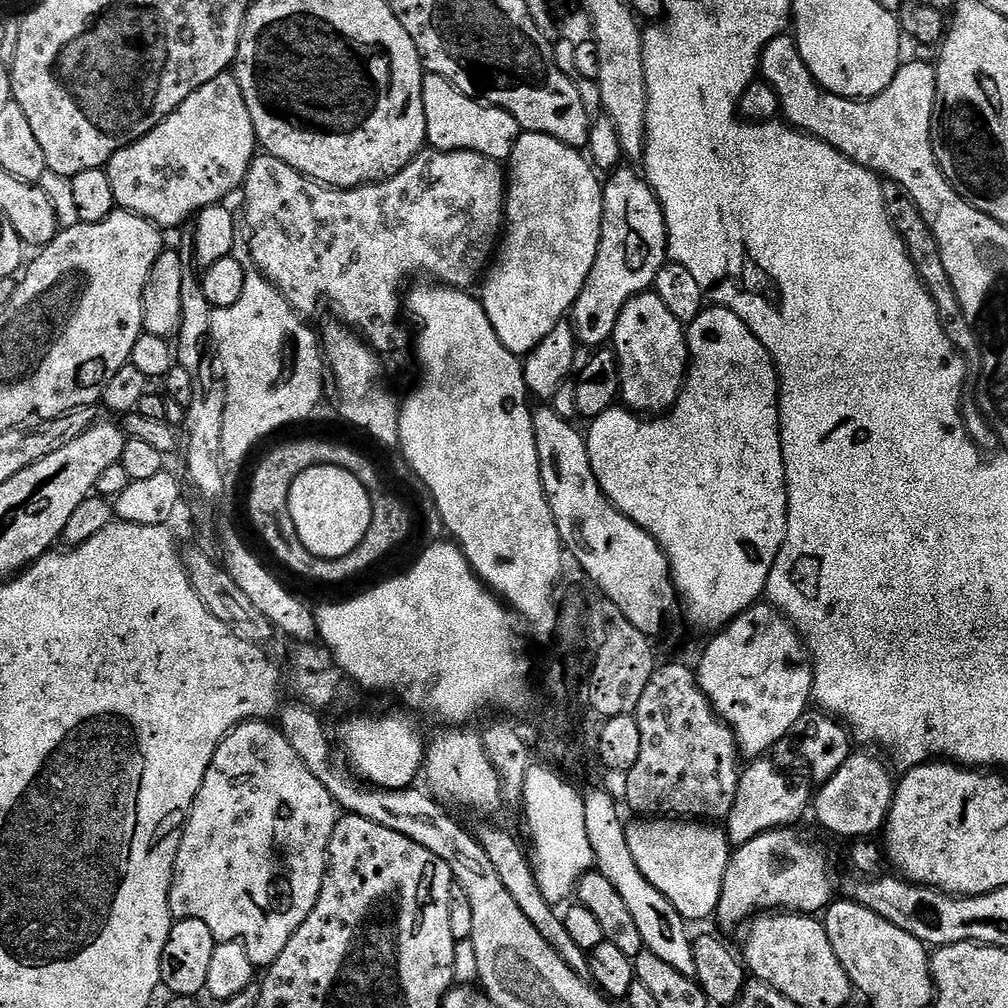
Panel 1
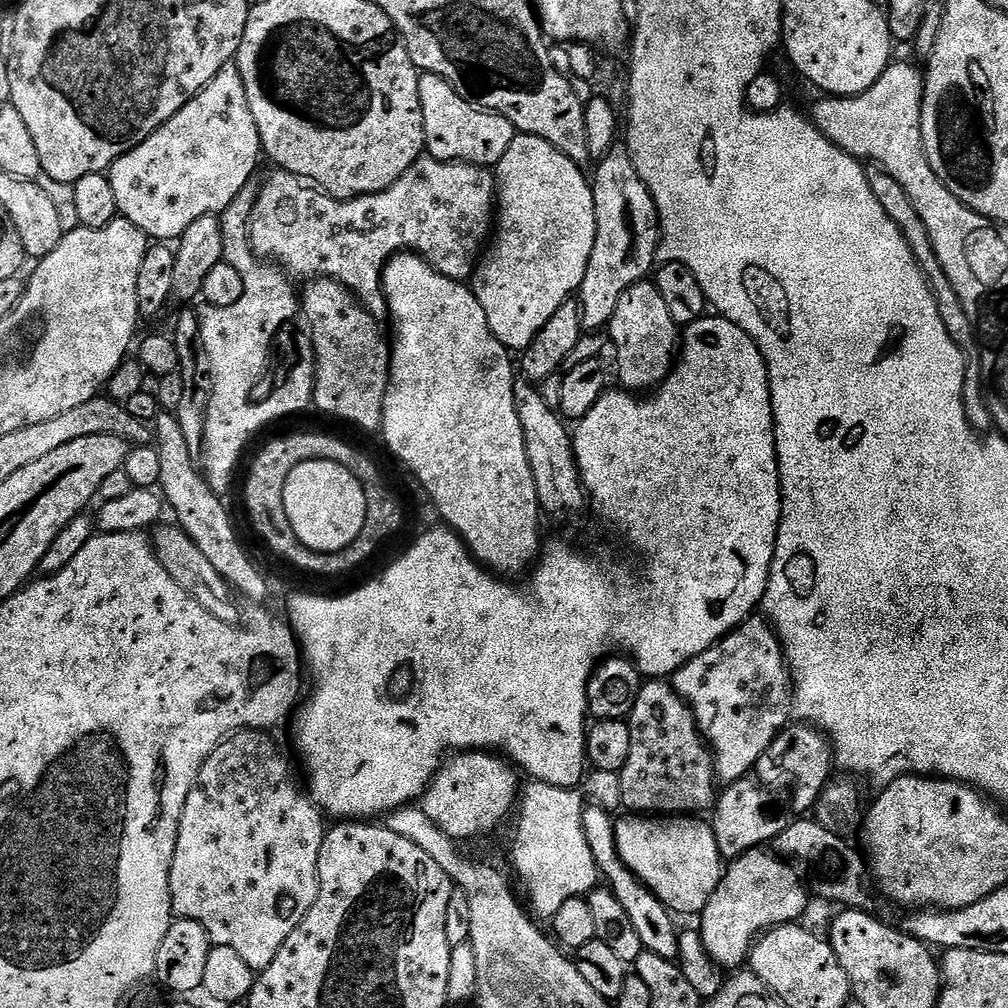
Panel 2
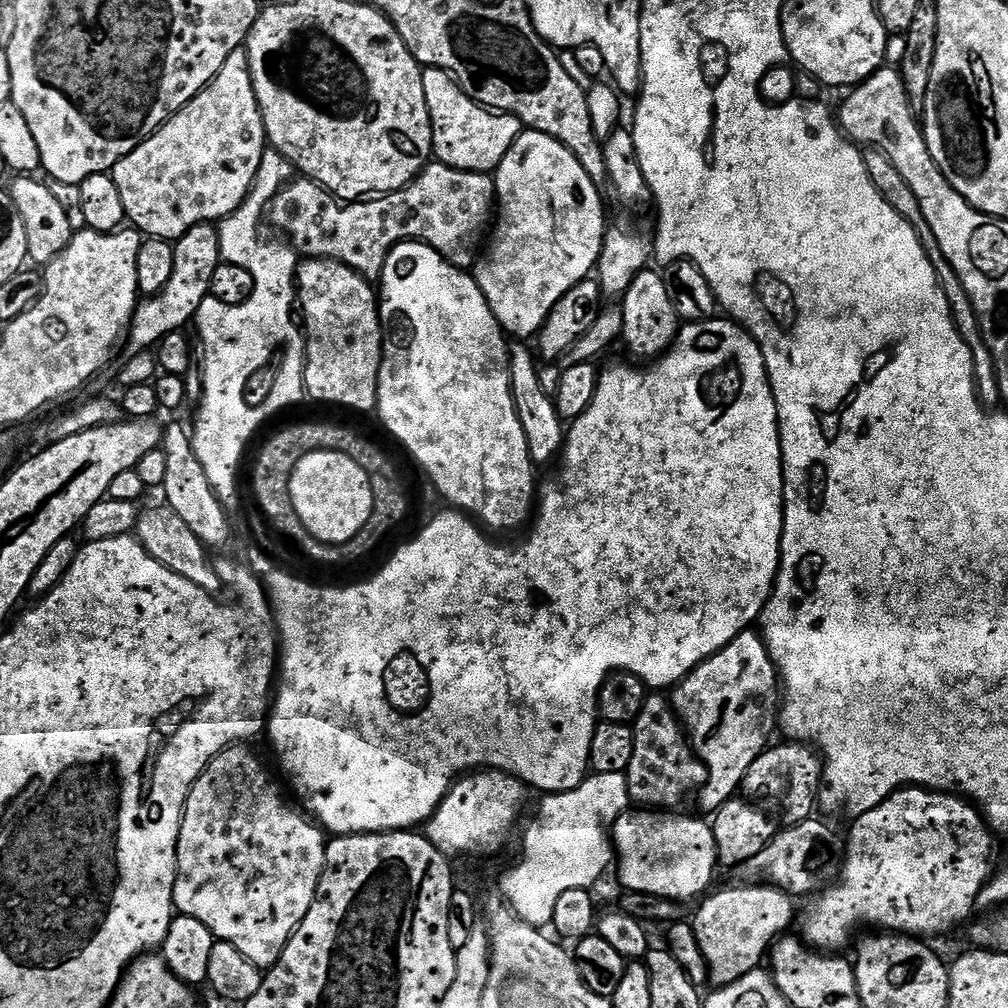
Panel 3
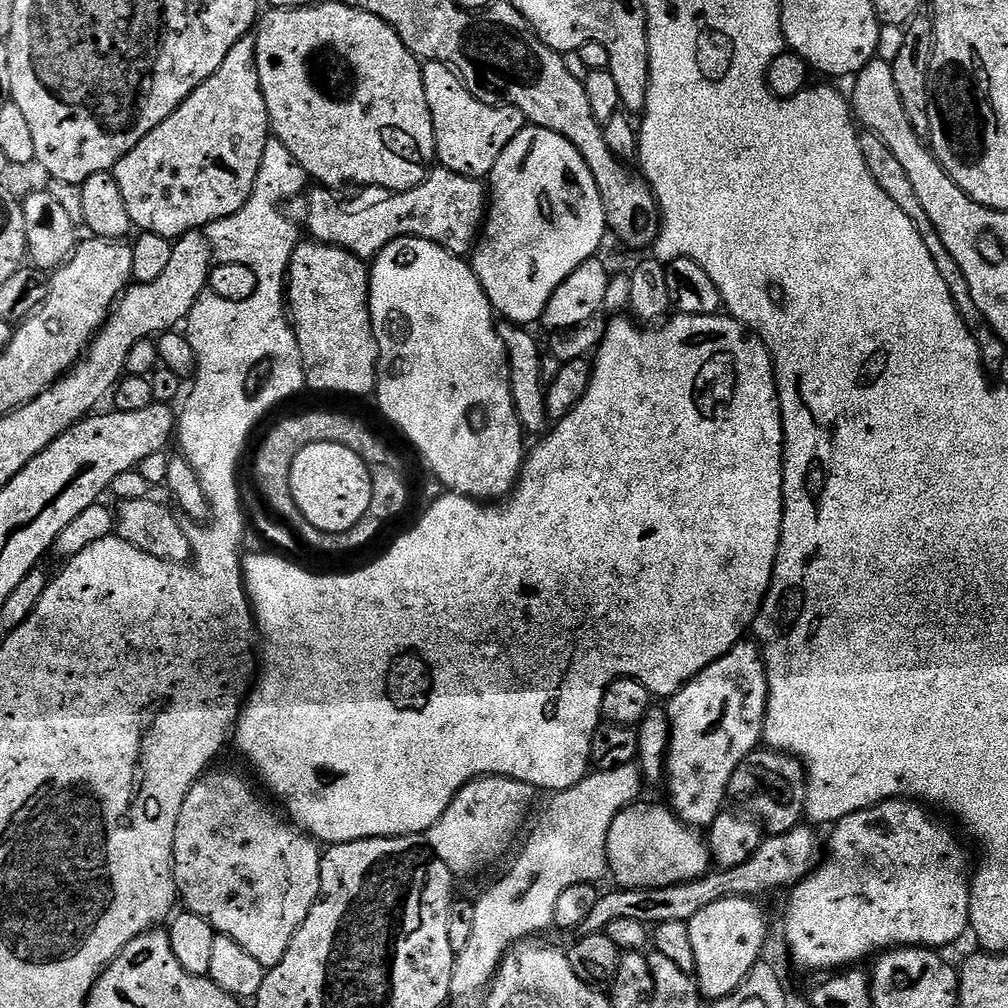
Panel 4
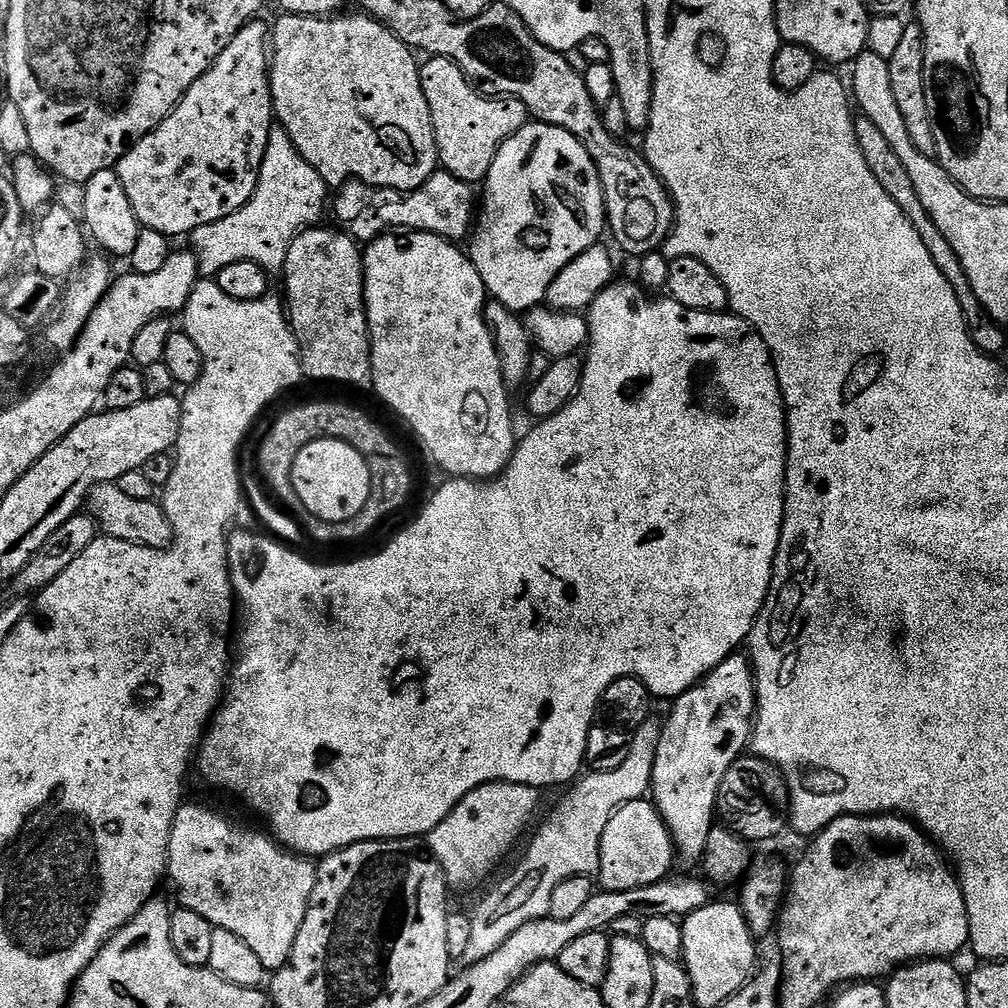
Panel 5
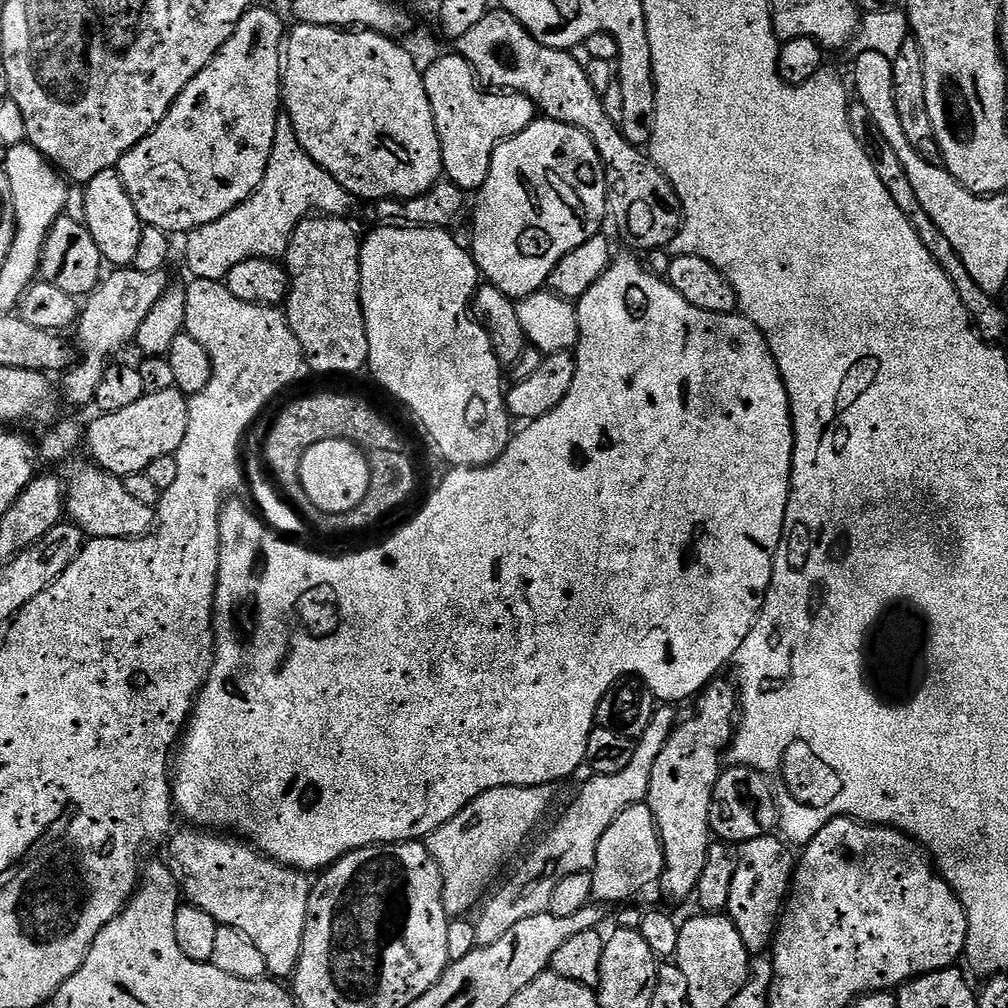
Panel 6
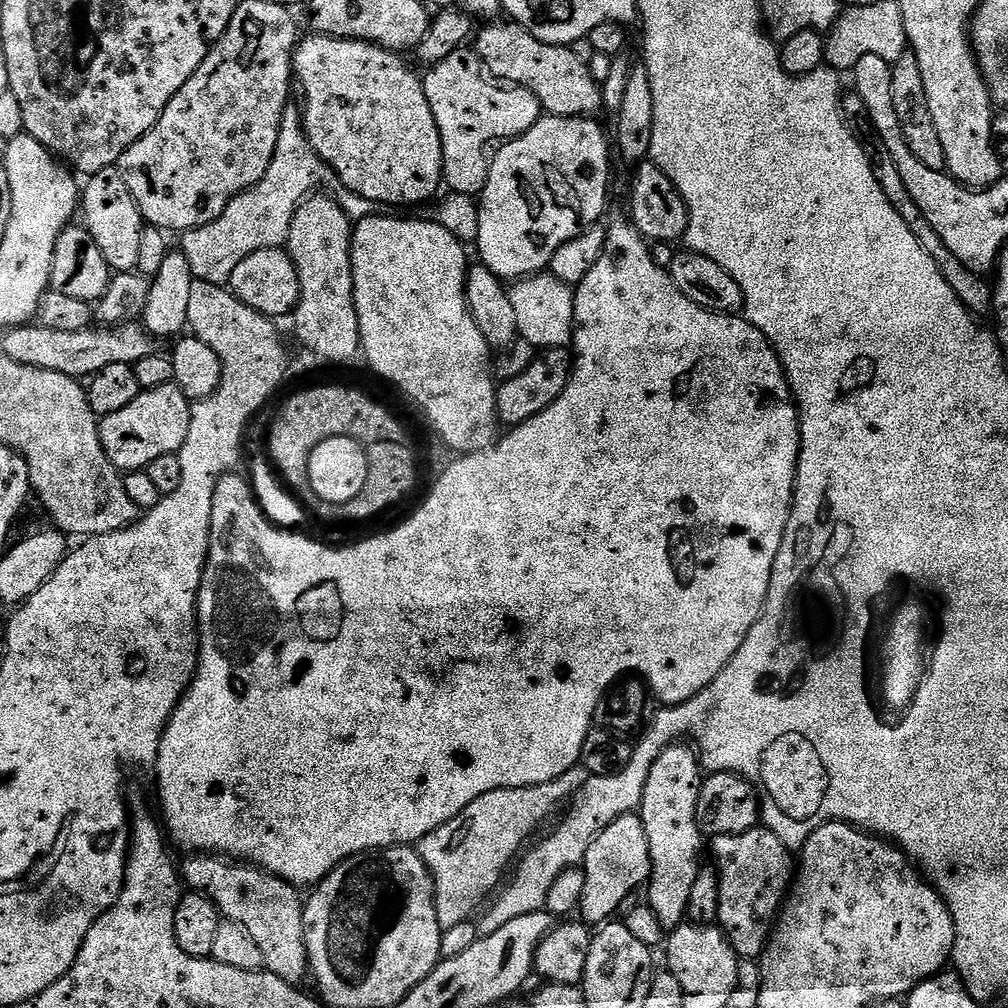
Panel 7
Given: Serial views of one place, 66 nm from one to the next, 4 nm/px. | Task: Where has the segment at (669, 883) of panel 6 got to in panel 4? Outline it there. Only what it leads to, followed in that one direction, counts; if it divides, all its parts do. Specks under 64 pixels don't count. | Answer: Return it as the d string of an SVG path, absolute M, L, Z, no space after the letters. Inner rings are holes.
M748 643L734 645L722 658L683 684L666 704L669 722L667 803L681 822L693 830L707 830L720 817L734 770L761 747L764 739L768 675L759 647Z

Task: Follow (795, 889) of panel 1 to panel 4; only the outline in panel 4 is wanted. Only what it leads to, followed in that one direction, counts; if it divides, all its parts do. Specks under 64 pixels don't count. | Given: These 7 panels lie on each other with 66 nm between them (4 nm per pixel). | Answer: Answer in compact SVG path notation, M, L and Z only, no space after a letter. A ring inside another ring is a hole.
M747 896L726 898L714 902L714 906L706 906L706 910L698 910L698 914L688 921L690 946L694 946L696 963L694 979L705 1001L716 1001L734 994L751 974L752 968L762 960L760 951L768 936L768 920L756 904L759 903Z

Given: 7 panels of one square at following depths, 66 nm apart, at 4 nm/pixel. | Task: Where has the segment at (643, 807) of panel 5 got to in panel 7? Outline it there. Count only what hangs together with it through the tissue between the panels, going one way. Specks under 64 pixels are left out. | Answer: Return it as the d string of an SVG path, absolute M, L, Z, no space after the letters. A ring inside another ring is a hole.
M639 815L618 818L597 834L586 850L582 867L586 874L586 890L582 890L578 912L585 916L581 917L589 925L600 926L617 915L622 900L628 894L647 885L648 875L652 873L650 842L646 842L646 830Z

